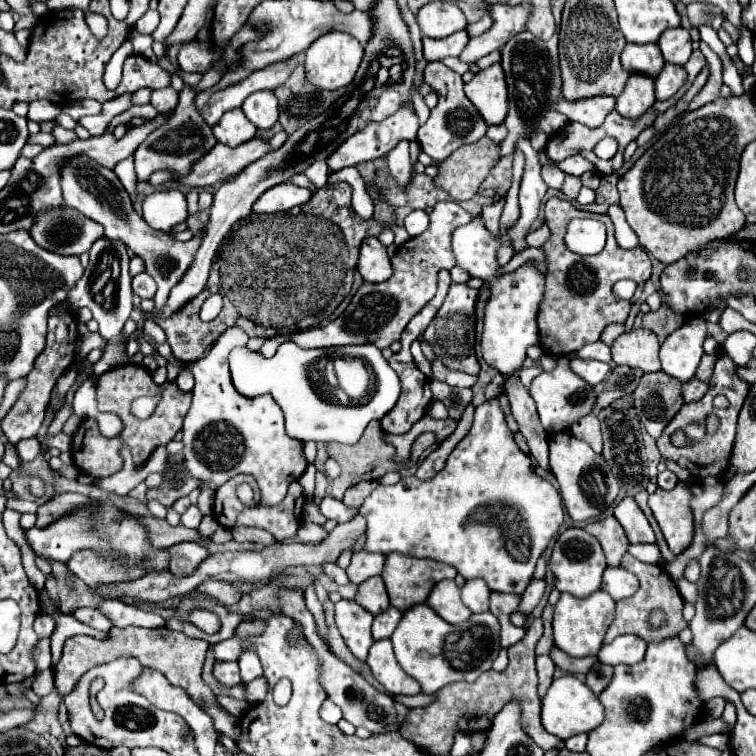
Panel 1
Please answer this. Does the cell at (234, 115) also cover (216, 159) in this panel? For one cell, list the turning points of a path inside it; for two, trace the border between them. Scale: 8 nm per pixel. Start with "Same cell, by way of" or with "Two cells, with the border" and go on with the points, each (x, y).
Two cells, with the border (218, 141), (220, 143), (226, 144), (227, 146), (237, 147), (241, 144), (244, 144), (245, 142), (248, 142), (249, 140), (252, 140), (257, 135)

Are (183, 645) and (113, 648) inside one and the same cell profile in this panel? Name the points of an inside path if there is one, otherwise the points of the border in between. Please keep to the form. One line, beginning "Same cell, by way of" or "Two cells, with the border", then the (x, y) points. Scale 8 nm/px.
Same cell, by way of (148, 648)

